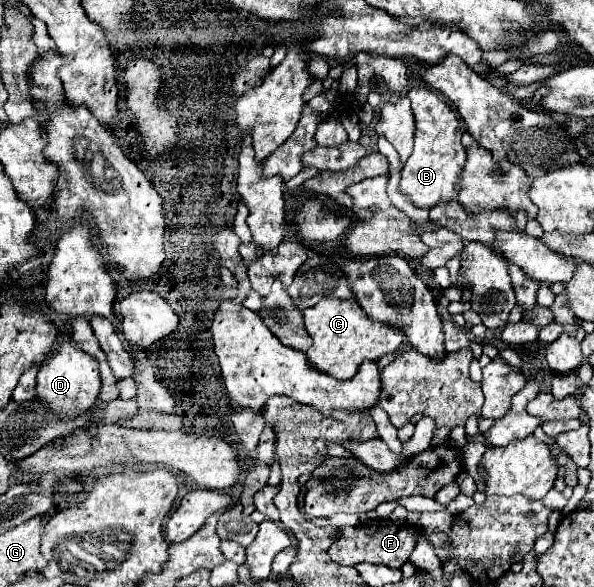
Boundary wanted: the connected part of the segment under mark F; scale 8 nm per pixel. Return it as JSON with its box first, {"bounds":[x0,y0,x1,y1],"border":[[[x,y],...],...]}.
{"bounds":[328,520,418,568],"border":[[[372,520],[356,526],[342,526],[340,538],[336,538],[328,550],[330,560],[340,566],[354,566],[358,562],[372,562],[372,564],[384,564],[390,568],[402,568],[416,546],[416,532],[418,528],[408,522],[392,522],[392,520]]]}

